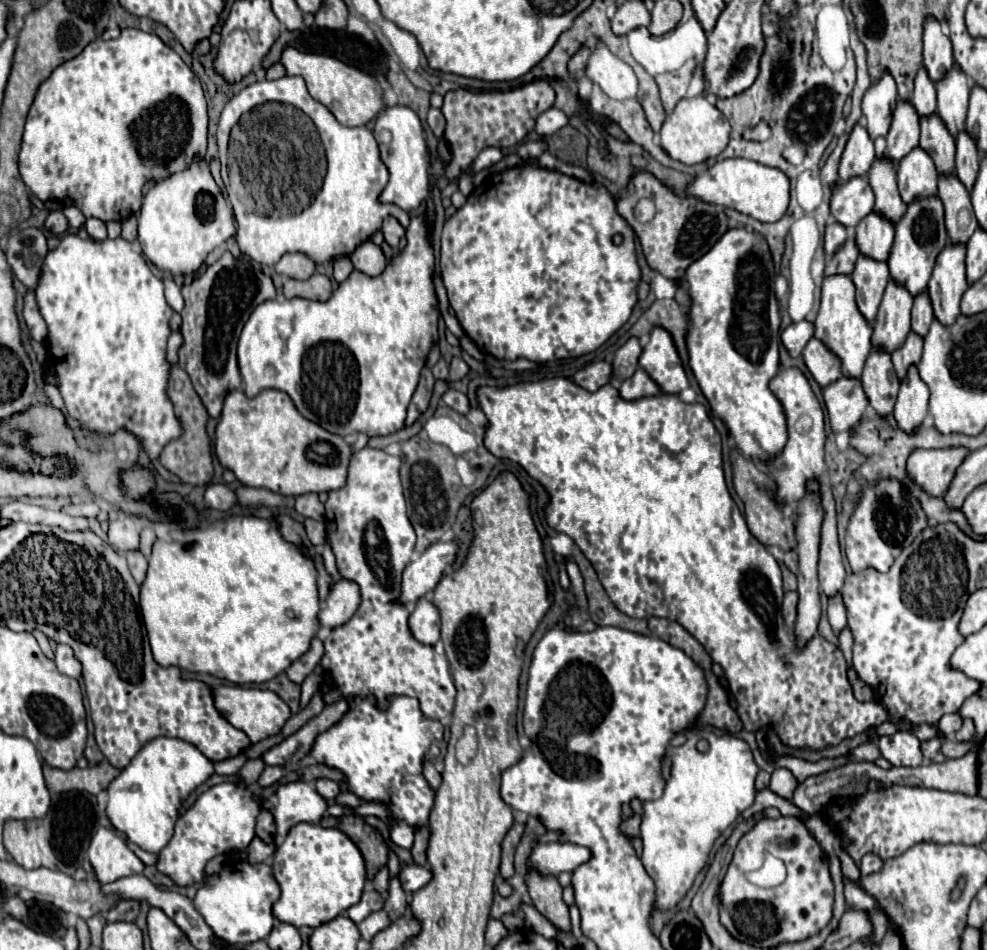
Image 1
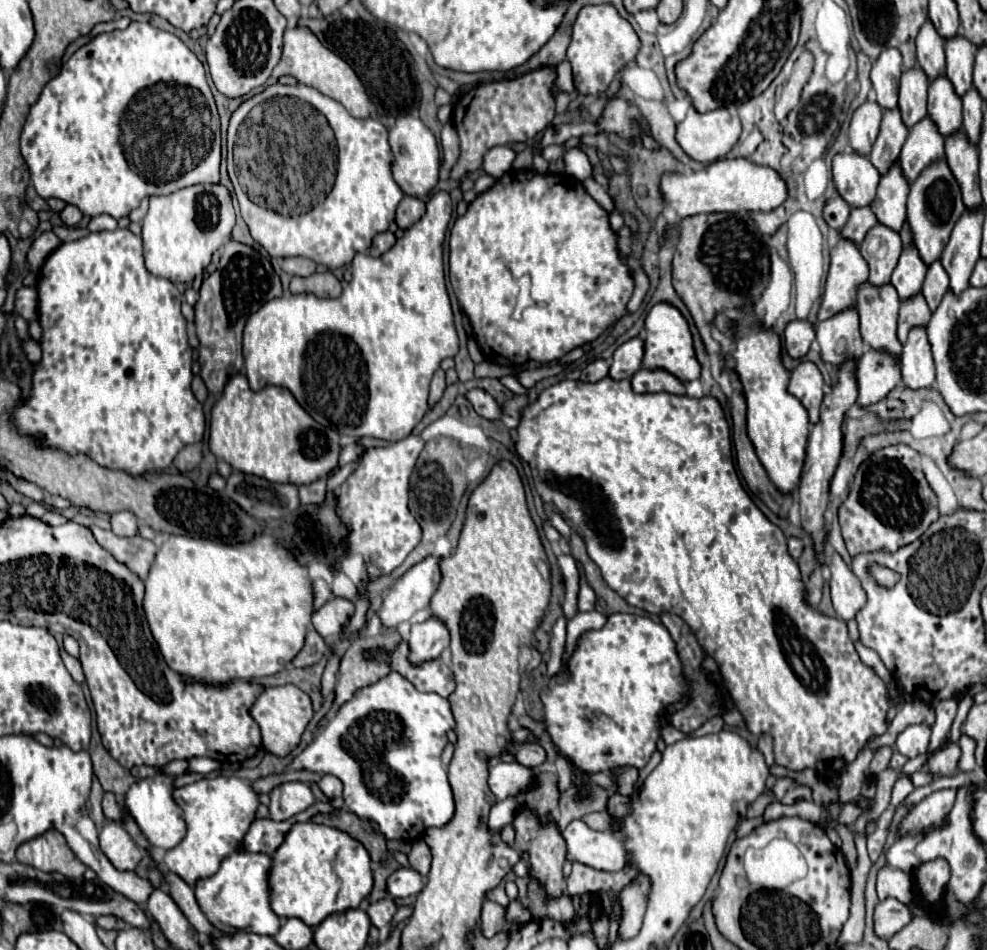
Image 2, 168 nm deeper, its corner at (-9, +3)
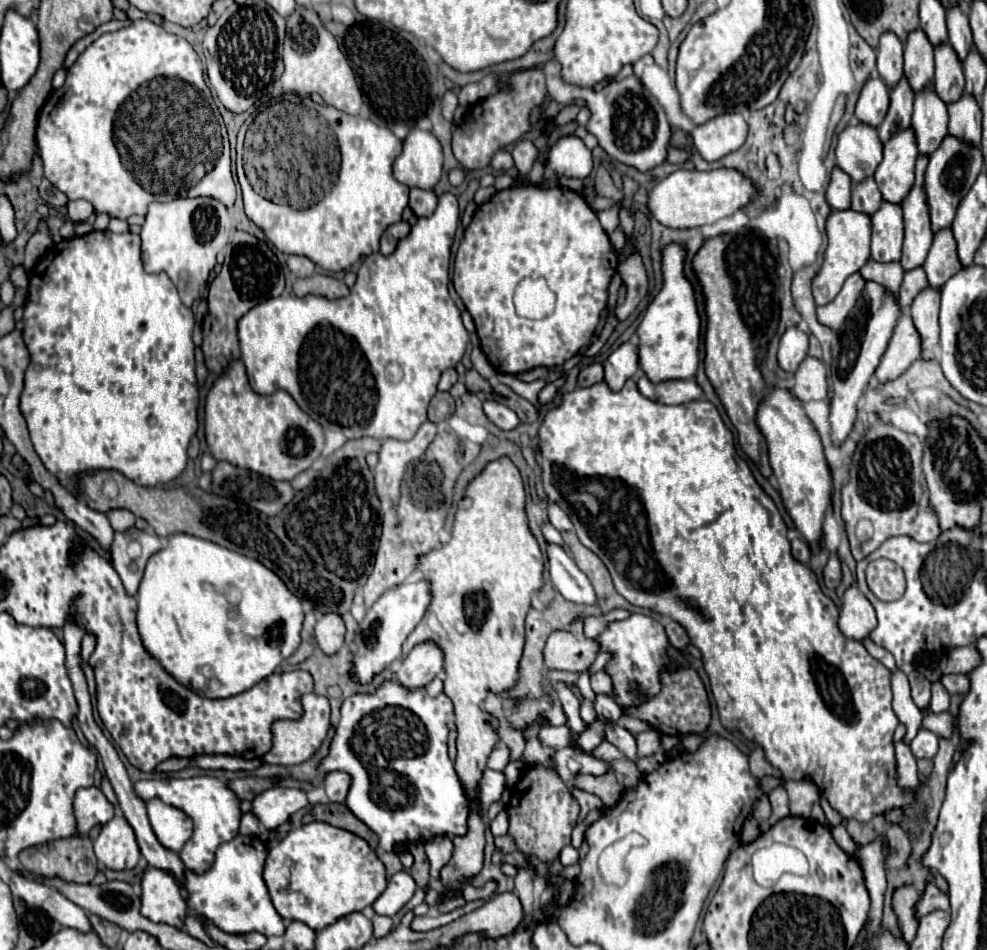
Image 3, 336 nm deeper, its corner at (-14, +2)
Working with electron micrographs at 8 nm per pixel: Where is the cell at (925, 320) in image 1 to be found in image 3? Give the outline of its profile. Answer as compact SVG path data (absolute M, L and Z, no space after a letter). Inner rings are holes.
M940 230L934 234L932 248L924 262L924 272L932 288L942 288L962 268L956 254L956 242L952 230Z

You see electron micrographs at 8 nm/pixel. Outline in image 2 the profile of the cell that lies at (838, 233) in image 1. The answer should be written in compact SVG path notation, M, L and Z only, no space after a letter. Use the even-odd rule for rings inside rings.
M833 197L823 205L823 219L827 221L829 227L835 227L839 231L849 217L849 209L851 207L843 197Z

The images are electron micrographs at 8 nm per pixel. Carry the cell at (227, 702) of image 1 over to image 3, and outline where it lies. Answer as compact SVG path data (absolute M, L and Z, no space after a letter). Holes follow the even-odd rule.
M310 692L300 698L300 704L302 704L302 716L298 720L276 720L272 724L272 748L262 758L266 764L302 764L322 744L322 740L330 728L328 698Z

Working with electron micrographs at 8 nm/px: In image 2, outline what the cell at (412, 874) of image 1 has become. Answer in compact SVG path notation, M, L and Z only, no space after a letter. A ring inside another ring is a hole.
M399 867L393 875L387 879L387 895L393 899L405 899L411 895L417 895L423 889L423 877L419 873L413 873L413 869Z

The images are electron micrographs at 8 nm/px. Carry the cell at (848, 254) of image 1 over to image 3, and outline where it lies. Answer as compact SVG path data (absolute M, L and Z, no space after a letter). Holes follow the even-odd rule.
M870 178L862 184L854 184L854 188L852 188L852 210L862 210L862 214L872 216L880 204L882 204L882 196L880 196L880 190L878 190L874 178Z

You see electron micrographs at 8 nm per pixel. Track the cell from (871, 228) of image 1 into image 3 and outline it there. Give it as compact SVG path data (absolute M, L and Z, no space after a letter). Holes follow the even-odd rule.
M912 128L892 136L884 146L884 160L880 162L874 180L886 202L898 206L904 204L906 194L914 188L914 162L918 160L918 148Z

